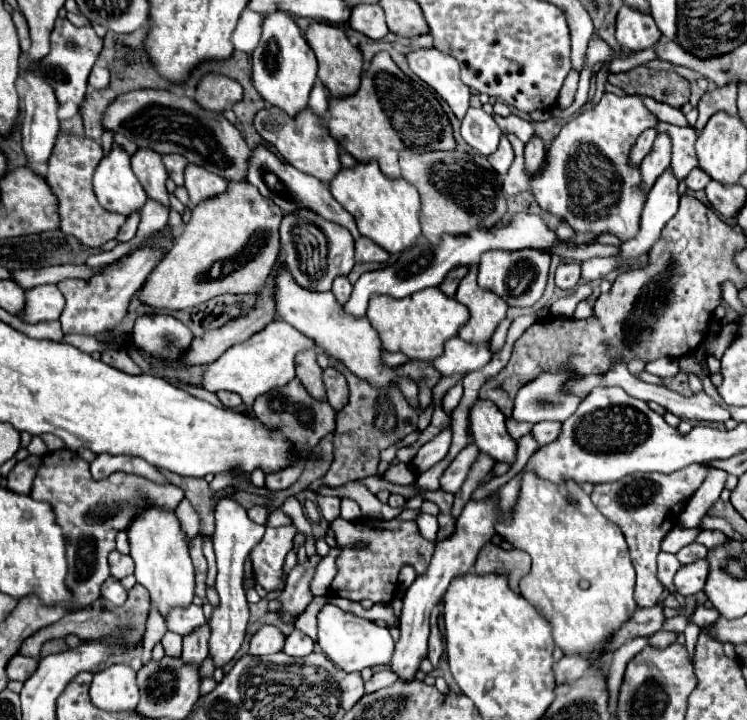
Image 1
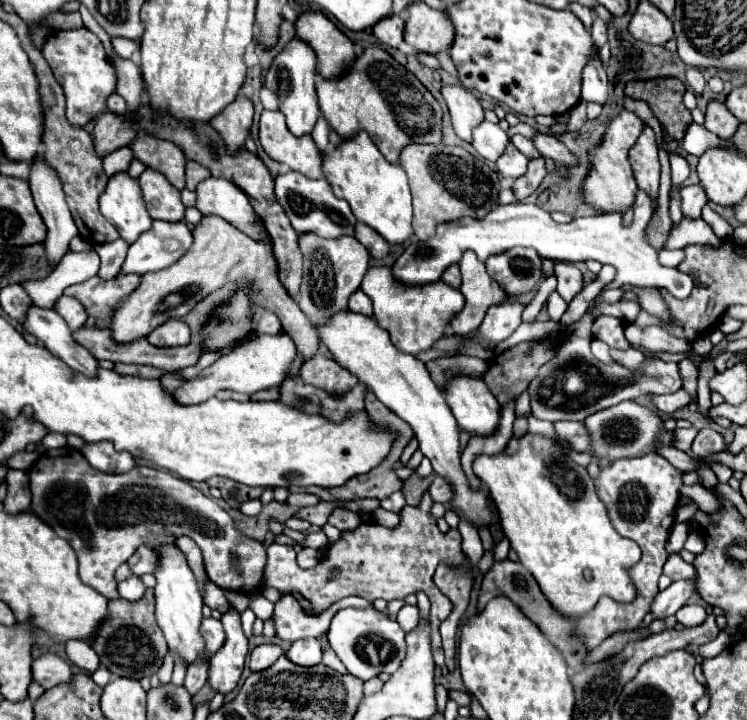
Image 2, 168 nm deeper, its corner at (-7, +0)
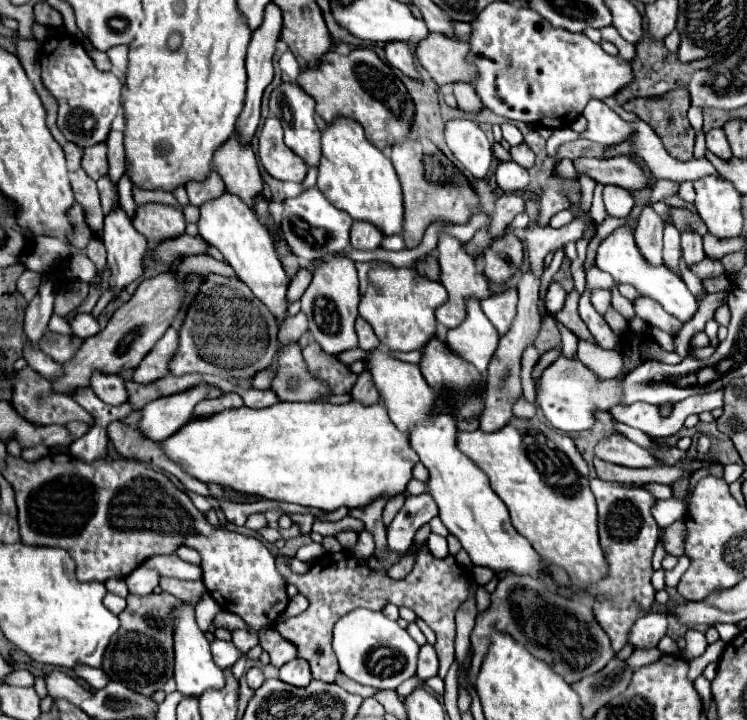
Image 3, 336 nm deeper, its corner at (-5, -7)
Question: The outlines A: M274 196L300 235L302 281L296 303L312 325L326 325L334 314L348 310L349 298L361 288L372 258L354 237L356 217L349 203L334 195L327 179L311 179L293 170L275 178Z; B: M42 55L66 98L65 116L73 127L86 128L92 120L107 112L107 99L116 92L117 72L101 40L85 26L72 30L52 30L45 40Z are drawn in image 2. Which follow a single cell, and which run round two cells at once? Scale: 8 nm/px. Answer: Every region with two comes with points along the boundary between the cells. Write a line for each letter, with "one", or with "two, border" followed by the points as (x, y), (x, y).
A: two, border (300, 235), (304, 232), (313, 232), (329, 238), (353, 236)
B: one

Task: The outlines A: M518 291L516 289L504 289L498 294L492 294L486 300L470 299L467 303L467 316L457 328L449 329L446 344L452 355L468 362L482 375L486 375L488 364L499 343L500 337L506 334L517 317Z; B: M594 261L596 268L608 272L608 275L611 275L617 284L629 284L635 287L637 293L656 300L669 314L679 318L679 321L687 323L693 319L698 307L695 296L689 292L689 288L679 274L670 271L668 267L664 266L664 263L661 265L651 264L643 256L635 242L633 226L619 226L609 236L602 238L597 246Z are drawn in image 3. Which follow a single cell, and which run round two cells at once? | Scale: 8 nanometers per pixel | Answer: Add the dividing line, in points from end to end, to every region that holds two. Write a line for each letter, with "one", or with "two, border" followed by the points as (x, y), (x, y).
A: two, border (480, 301), (479, 304), (484, 315), (500, 336)
B: one

